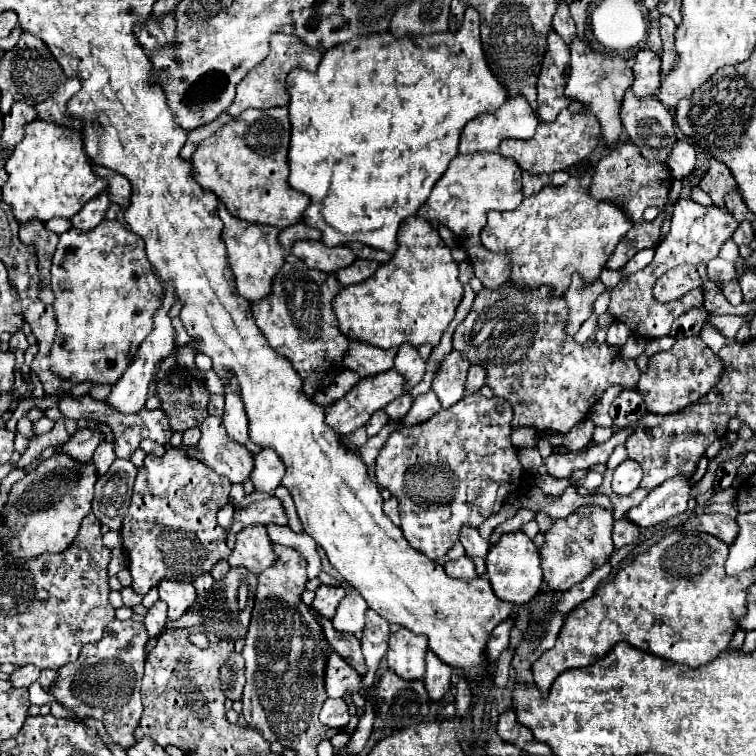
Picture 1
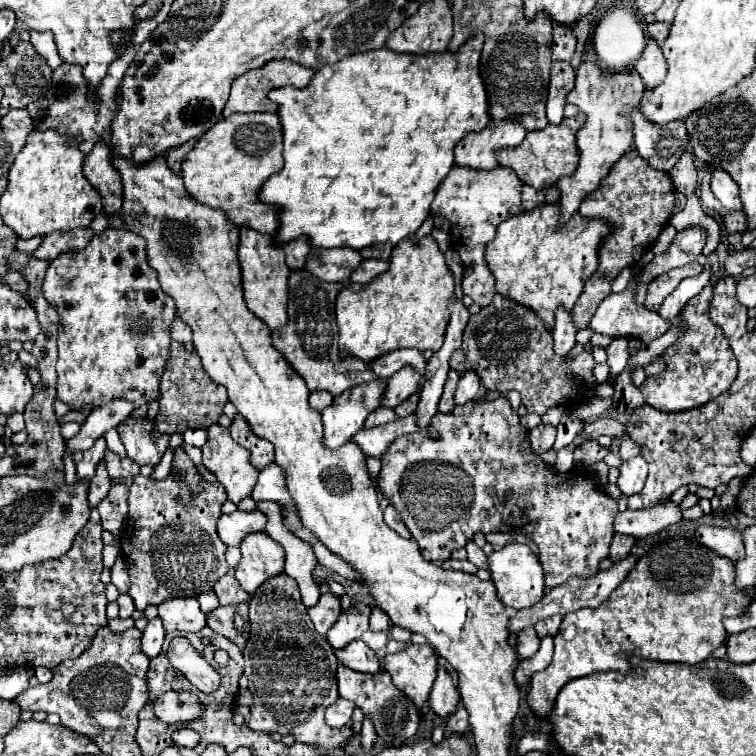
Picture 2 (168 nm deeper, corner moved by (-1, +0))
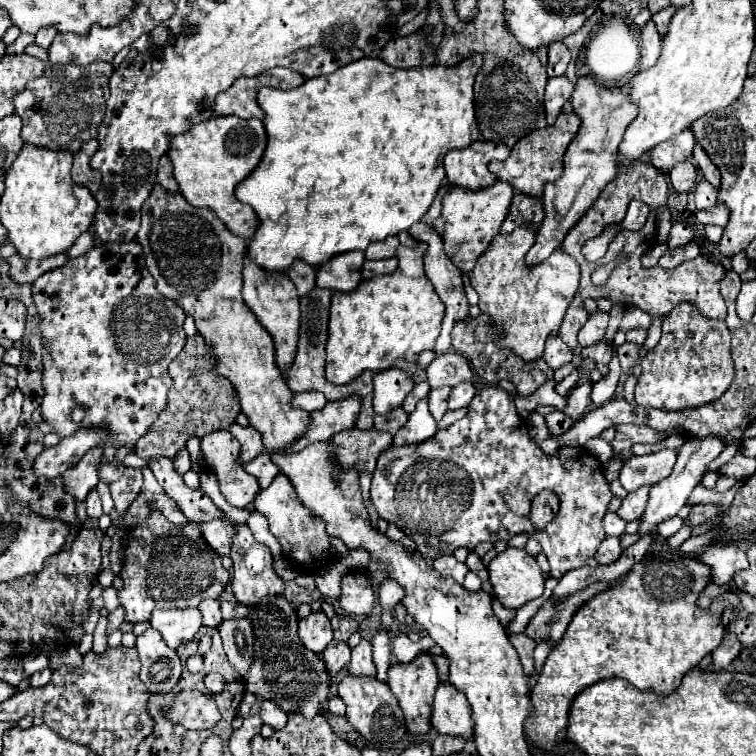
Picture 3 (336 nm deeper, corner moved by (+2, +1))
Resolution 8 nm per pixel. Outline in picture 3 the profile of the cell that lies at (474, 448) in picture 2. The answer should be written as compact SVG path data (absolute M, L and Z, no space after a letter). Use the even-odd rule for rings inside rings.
M485 387L477 391L471 401L471 413L453 425L439 429L435 437L419 445L401 445L387 447L377 459L377 469L371 481L371 503L377 509L379 517L389 523L395 523L407 535L419 535L423 539L413 539L417 551L425 559L437 559L441 555L453 555L457 547L469 551L483 541L509 541L513 535L525 531L539 541L543 553L549 561L549 577L561 579L567 571L587 565L587 559L593 557L607 537L603 533L603 513L611 501L609 483L603 477L601 463L587 451L579 447L559 447L555 455L545 455L535 441L531 441L523 419L515 411L515 403L509 399L509 393L497 387ZM551 489L559 497L559 511L545 529L535 529L531 523L531 503L537 493Z

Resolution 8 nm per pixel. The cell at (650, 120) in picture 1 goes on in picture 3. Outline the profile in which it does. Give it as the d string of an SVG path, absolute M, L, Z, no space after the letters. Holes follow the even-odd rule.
M685 129L683 133L677 133L675 137L671 137L671 141L663 141L655 149L651 149L649 163L661 169L663 173L669 173L669 169L675 163L691 157L693 147L695 147L695 137L691 129Z

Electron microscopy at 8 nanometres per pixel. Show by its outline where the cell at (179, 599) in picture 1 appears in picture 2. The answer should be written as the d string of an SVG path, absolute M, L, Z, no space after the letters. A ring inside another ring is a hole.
M170 598L158 606L158 616L166 632L200 632L206 626L196 598Z

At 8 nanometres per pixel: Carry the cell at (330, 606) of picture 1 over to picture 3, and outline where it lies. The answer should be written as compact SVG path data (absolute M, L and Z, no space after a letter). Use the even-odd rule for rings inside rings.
M311 611L305 619L299 621L299 637L307 649L321 653L333 641L333 631L327 615L323 611Z

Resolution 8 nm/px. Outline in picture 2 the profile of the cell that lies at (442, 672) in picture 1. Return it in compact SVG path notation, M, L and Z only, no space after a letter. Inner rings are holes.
M442 666L438 668L438 678L430 694L430 706L440 718L448 718L456 712L460 704L460 692L452 682L452 676Z

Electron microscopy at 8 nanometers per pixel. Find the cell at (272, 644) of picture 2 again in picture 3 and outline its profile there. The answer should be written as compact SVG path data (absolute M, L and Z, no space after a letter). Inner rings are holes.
M267 597L263 605L251 607L251 623L255 633L255 661L251 661L251 669L243 675L243 683L247 691L253 691L261 699L273 701L285 713L303 713L303 717L311 719L323 713L323 705L329 697L329 673L323 665L323 659L309 649L303 649L299 641L299 617L291 601L281 597Z

